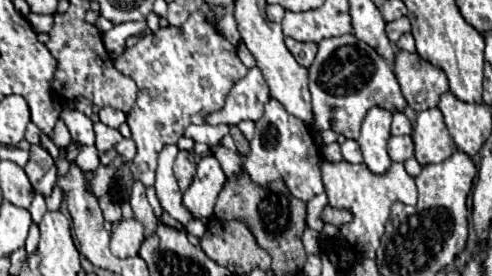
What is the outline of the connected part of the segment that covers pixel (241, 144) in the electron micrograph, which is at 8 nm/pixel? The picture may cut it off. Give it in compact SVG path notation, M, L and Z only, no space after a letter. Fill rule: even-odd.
M231 124L229 128L231 128L231 136L233 136L233 140L235 140L237 150L239 150L243 156L247 156L247 152L249 152L249 142L247 142L247 138L241 134L241 130L239 130L235 124Z

